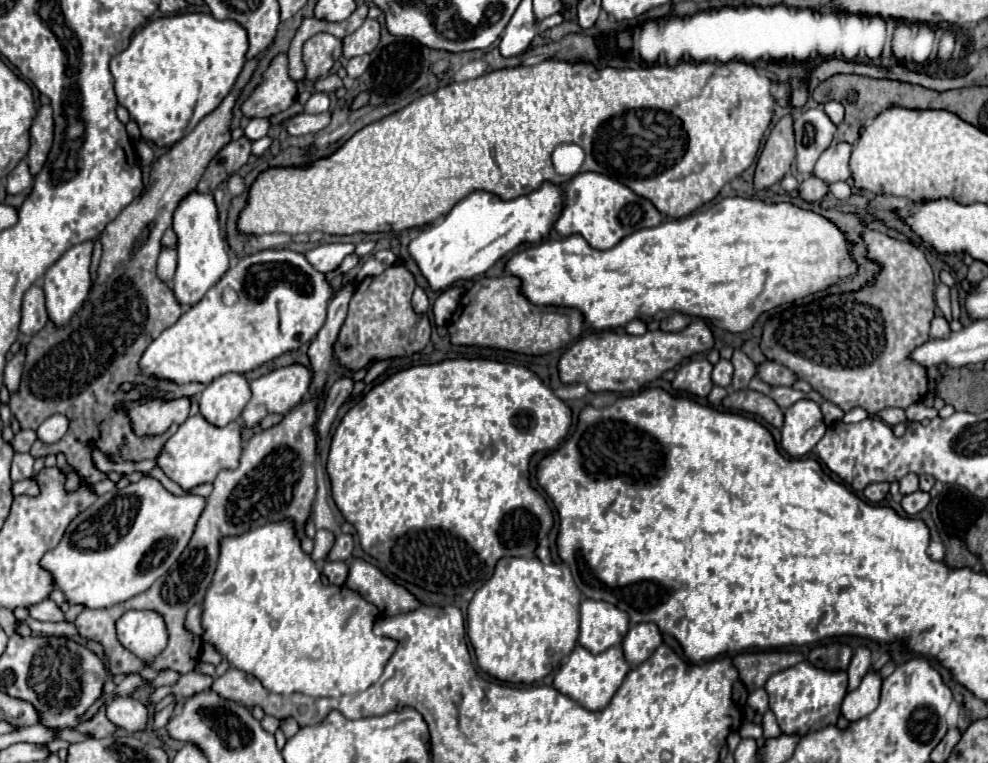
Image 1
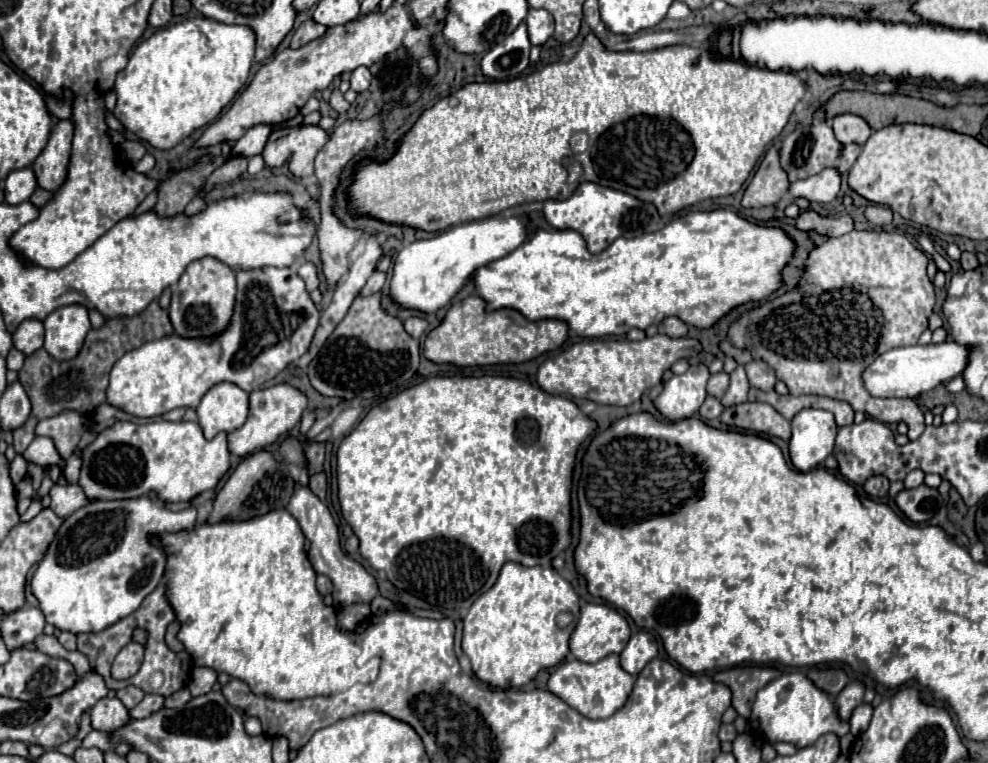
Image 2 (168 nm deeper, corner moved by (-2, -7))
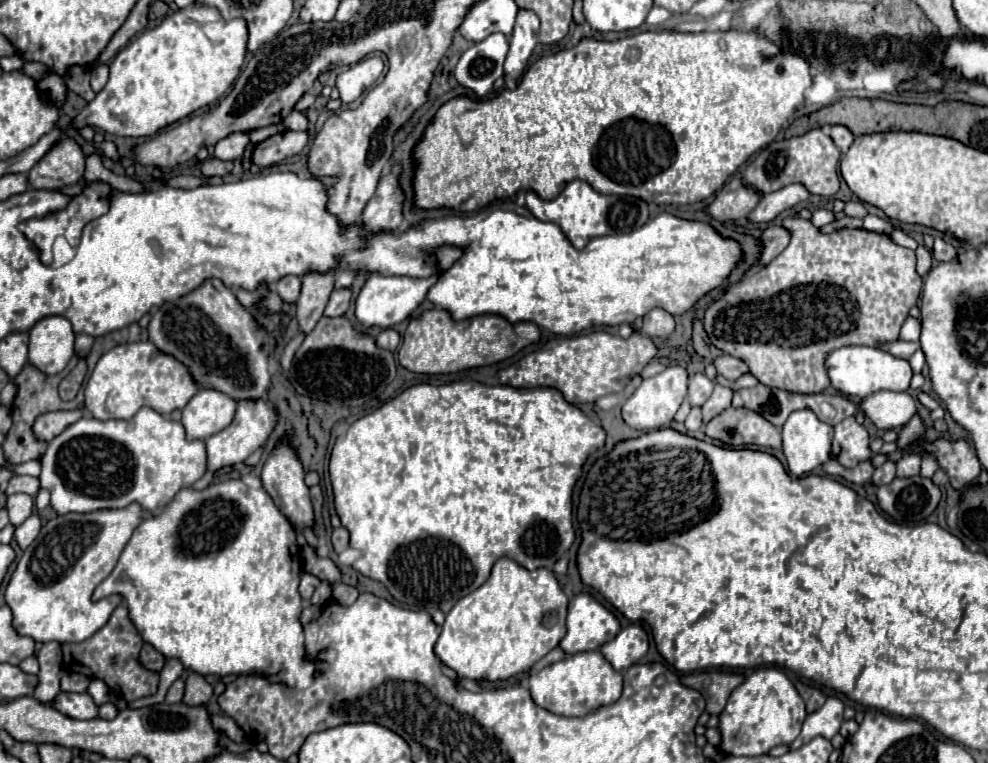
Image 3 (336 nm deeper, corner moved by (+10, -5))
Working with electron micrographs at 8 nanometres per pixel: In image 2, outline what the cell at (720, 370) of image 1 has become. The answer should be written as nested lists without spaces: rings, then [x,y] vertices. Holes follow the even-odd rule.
[[[716,373],[716,375],[712,375],[710,379],[708,379],[708,387],[706,387],[706,391],[708,391],[708,395],[712,395],[712,397],[716,397],[716,399],[722,399],[722,395],[726,393],[726,389],[728,389],[728,383],[730,383],[730,377],[728,377],[728,373]]]

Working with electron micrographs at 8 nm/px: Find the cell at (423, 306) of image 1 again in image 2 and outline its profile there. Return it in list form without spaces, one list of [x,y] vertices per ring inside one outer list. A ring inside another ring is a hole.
[[[410,317],[410,319],[404,321],[404,331],[406,331],[410,337],[416,337],[416,339],[422,337],[422,333],[426,331],[426,327],[428,327],[428,323],[426,323],[422,317]]]

